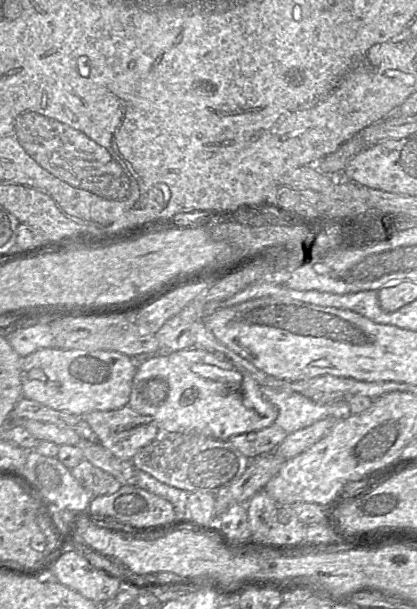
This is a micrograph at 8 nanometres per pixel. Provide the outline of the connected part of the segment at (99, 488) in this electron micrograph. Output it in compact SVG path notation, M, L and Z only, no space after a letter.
M85 459L71 469L71 473L80 485L95 497L114 494L122 487L112 475Z

